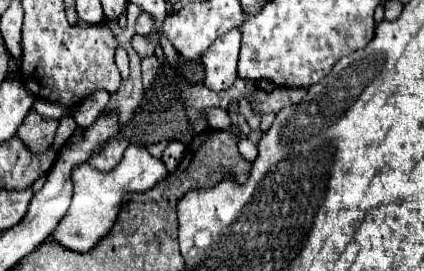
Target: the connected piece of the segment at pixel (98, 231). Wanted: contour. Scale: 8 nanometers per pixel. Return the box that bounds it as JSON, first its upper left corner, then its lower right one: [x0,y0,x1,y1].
[48,145,168,251]

